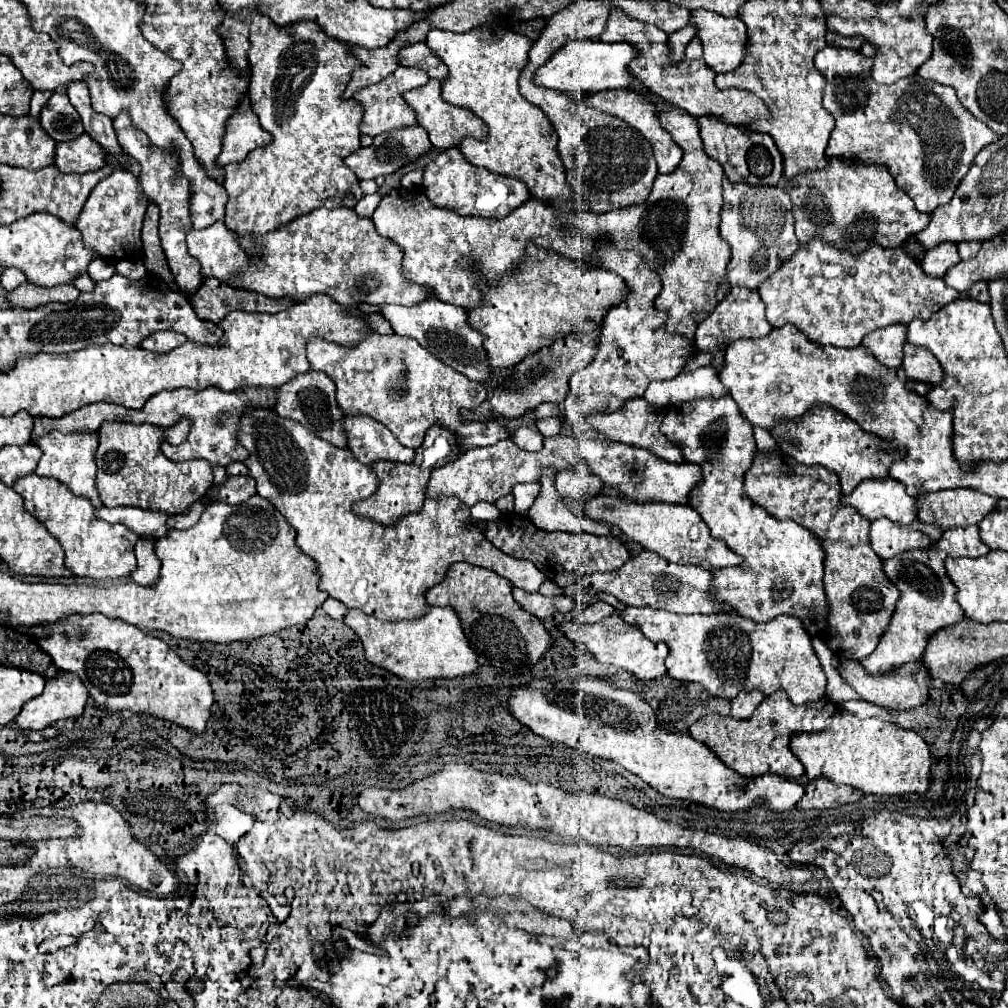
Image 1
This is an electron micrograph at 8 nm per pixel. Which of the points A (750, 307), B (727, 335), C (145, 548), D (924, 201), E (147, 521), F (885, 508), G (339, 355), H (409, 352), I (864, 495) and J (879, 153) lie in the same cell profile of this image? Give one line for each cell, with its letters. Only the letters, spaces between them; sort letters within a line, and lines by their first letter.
A B
C
D J
E
F I
G H

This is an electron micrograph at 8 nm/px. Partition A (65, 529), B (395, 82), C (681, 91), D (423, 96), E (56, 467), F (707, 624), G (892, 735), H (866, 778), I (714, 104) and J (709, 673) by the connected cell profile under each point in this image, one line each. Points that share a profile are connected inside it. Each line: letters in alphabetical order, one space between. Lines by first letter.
A
B
C I
D
E
F J
G H

